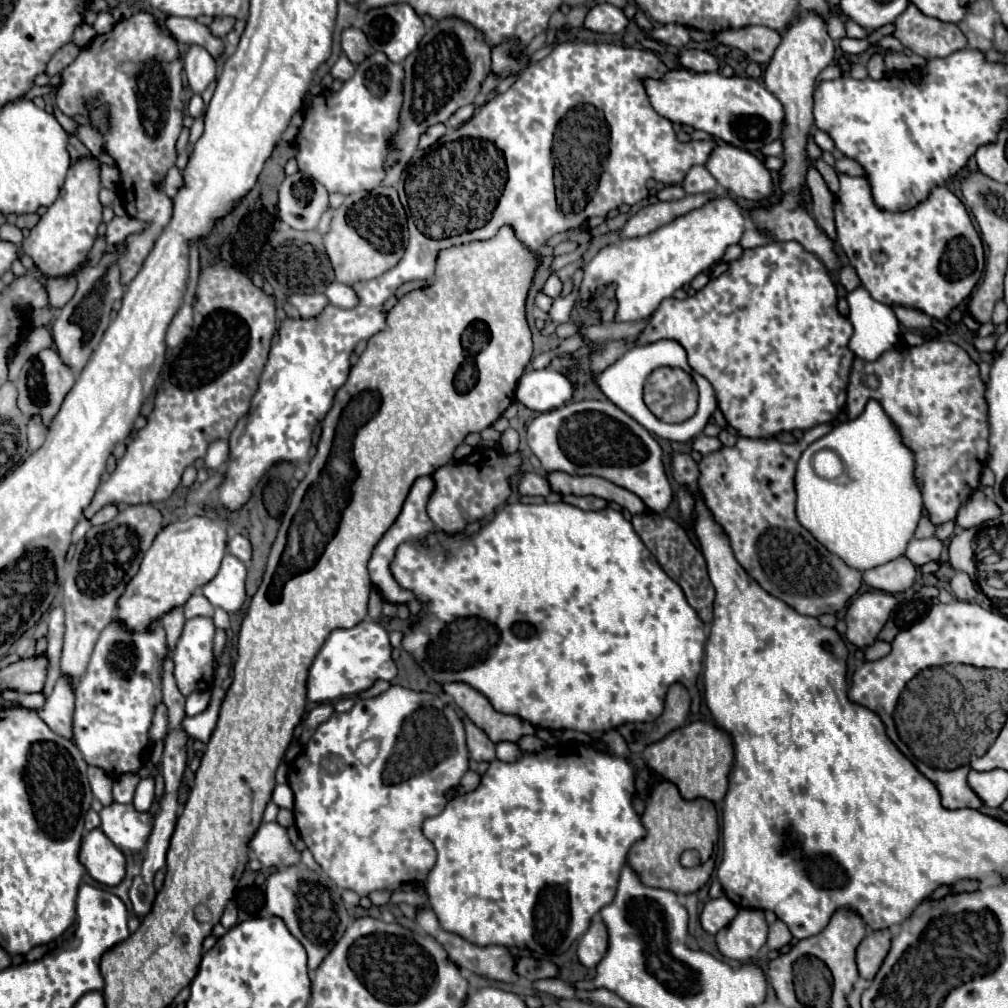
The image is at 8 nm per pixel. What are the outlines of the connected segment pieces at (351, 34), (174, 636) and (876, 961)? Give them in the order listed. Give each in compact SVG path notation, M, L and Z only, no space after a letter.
M354 27L346 29L342 33L342 51L346 53L346 57L354 65L362 63L370 55L370 45L368 45L366 35L360 29L354 29Z
M176 607L176 609L172 609L170 613L166 613L162 617L162 627L166 631L166 639L168 639L168 649L170 651L176 649L176 643L178 643L178 639L182 635L184 623L186 623L186 619L184 619L184 613L182 613L182 607Z
M888 929L870 931L862 939L862 943L856 949L856 963L858 963L860 977L872 979L876 975L876 971L880 969L886 953L890 949L890 939L892 939L892 933Z

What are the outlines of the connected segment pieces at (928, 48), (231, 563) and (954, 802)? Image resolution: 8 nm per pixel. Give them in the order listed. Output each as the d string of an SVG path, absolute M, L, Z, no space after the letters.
M908 5L908 9L894 23L894 37L924 59L948 57L968 45L964 33L956 25L926 17L914 5Z
M224 555L222 565L212 581L202 587L202 593L214 607L232 613L238 611L246 599L246 567L234 555Z
M912 759L912 761L918 767L918 771L926 779L930 779L934 783L934 787L938 789L938 793L942 797L942 807L946 807L946 809L964 809L964 807L980 809L984 805L982 799L972 791L972 787L966 781L968 771L972 767L960 767L954 771L934 771L916 759Z

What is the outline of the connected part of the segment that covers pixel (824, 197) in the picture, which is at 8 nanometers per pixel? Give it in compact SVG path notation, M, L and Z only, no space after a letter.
M810 167L808 175L806 175L806 183L810 189L810 197L812 197L812 213L814 219L818 221L818 225L824 229L824 233L836 241L836 229L834 229L834 215L832 215L832 205L834 205L834 195L830 193L830 189L826 187L822 175Z

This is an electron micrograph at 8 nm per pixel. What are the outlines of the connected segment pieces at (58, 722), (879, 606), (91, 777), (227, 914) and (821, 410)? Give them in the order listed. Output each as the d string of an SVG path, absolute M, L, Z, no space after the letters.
M60 677L56 681L56 687L52 695L46 699L46 703L36 709L40 719L60 737L72 739L72 717L74 717L74 691L66 677Z
M868 591L856 597L846 611L846 639L856 647L864 647L876 641L878 631L888 621L894 607L894 597L882 591Z
M88 767L88 781L90 781L94 797L102 805L110 805L114 801L112 799L112 779L106 775L106 771L98 767Z
M230 901L230 903L226 905L226 909L224 909L224 915L222 915L220 923L222 923L226 929L230 929L230 927L236 925L236 921L238 921L238 909L236 909L236 905Z
M770 241L768 245L760 245L760 247L754 247L754 249L744 249L740 259L730 263L728 271L724 271L720 277L708 281L706 287L700 289L694 297L688 297L684 301L664 299L660 303L660 307L654 311L650 323L634 339L634 345L648 345L648 343L656 343L660 339L678 341L688 353L690 367L712 383L712 387L716 391L716 399L718 399L718 409L724 413L726 423L730 427L734 427L740 437L774 439L776 435L780 435L784 431L794 431L794 429L808 431L816 425L834 421L838 417L840 409L846 403L846 385L848 385L848 375L850 375L852 361L854 361L854 353L848 349L850 335L852 335L852 325L836 309L836 287L834 287L826 267L812 253L808 253L798 241Z

